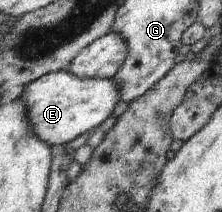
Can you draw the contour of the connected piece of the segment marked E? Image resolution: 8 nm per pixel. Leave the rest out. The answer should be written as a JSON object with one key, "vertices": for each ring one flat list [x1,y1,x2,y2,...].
{"vertices":[[65,70,43,75,26,84,18,97,24,104,27,120,32,124,31,130,50,147,65,146,83,133,97,129,112,115,114,107,120,101,112,80,79,78]]}

